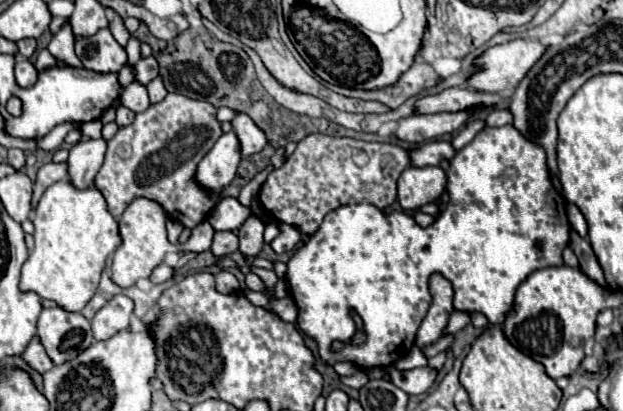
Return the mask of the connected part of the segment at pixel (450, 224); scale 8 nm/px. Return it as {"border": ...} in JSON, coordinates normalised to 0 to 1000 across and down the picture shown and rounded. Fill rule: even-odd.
{"border":[[[823,304],[778,309],[753,353],[734,367],[717,411],[717,465],[724,474],[717,509],[685,557],[673,552],[653,518],[615,523],[608,509],[586,494],[551,499],[531,513],[518,533],[512,562],[464,630],[457,679],[480,752],[477,791],[512,835],[512,864],[522,883],[538,888],[541,878],[567,878],[579,898],[596,898],[621,893],[650,869],[666,839],[666,810],[692,742],[689,674],[695,664],[708,664],[724,684],[730,713],[727,742],[734,757],[769,757],[788,786],[807,786],[833,689],[843,684],[849,664],[881,645],[904,645],[900,606],[907,606],[907,591],[913,586],[913,543],[904,543],[907,518],[897,504],[904,484],[884,445],[875,367],[836,333]],[[811,406],[830,406],[830,436],[811,431]],[[862,586],[872,591],[868,606],[862,606]],[[560,752],[570,752],[583,781],[586,830],[579,839],[563,835],[573,791],[563,776]],[[535,830],[547,830],[554,844],[538,859],[531,849]]]}

